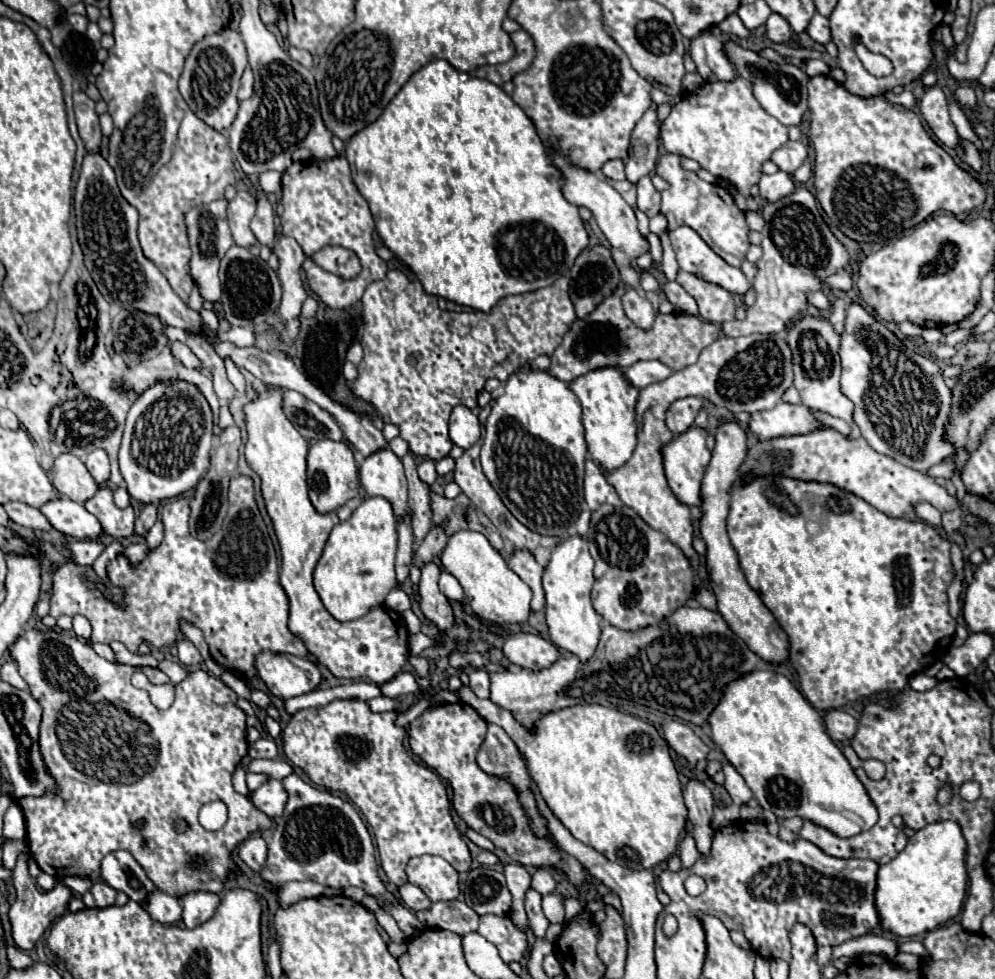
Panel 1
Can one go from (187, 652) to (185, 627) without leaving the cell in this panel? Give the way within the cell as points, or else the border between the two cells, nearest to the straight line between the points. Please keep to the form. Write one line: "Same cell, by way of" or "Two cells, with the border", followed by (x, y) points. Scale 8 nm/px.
Two cells, with the border (186, 638), (190, 640), (190, 642), (192, 642), (192, 644), (194, 644), (196, 648), (198, 648), (200, 654), (203, 656), (204, 662)

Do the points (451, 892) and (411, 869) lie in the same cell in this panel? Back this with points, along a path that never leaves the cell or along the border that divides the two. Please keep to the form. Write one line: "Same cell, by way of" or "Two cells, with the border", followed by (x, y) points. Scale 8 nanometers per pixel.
Same cell, by way of (433, 877)

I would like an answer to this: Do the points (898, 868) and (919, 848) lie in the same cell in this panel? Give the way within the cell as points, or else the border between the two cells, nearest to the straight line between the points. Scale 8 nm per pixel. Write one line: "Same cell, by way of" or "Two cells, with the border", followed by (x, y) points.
Same cell, by way of (905, 863)

